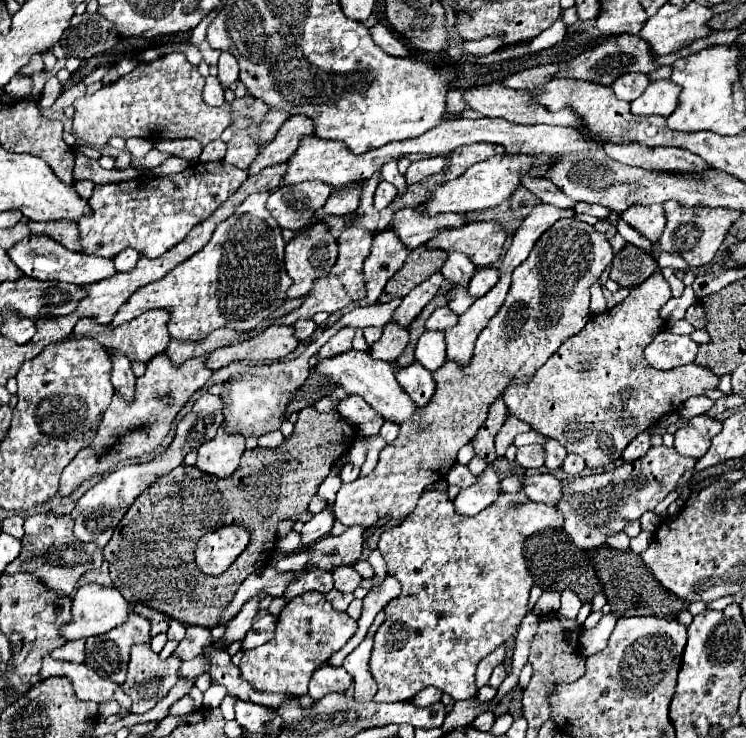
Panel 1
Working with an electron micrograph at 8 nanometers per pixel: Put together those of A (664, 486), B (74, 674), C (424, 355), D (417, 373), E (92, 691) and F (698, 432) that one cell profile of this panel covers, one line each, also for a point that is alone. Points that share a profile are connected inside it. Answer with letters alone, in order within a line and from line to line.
A
B E
C
D
F

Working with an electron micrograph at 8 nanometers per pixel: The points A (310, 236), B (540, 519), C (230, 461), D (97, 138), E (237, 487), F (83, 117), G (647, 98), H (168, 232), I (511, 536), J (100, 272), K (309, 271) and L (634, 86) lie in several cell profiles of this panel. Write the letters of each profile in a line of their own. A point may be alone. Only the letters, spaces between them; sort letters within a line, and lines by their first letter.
A K
B I
C
D F
E
G
H
J
L

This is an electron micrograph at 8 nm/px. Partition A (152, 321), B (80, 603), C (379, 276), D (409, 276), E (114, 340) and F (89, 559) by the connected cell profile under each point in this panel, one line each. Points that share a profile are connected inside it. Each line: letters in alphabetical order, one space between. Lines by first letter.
A E
B
C
D
F

